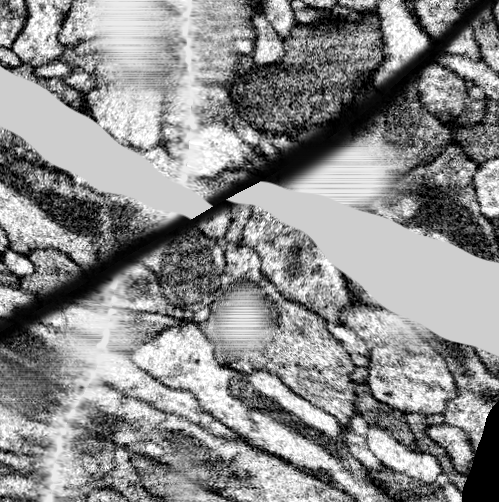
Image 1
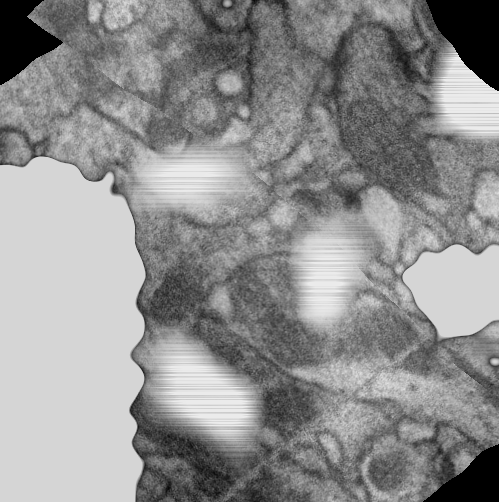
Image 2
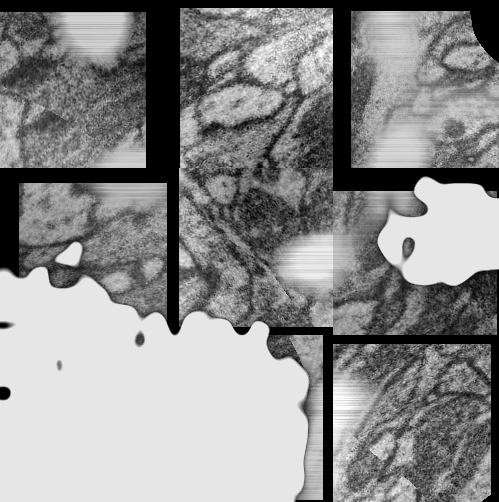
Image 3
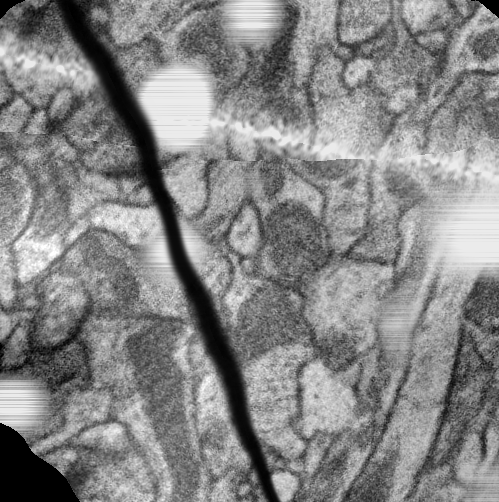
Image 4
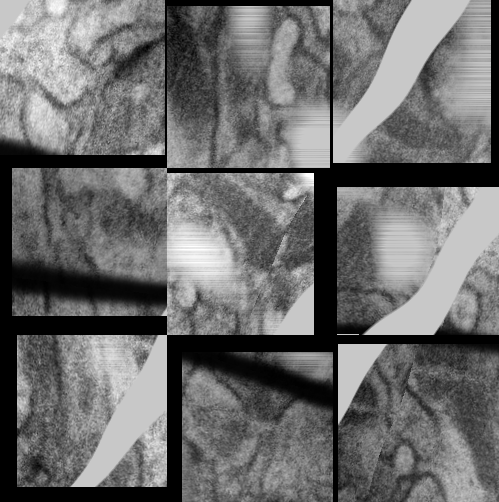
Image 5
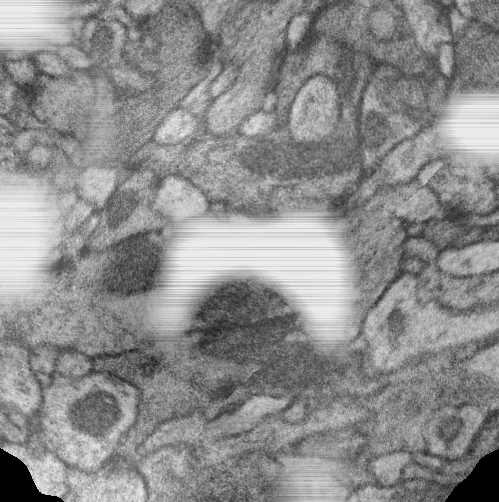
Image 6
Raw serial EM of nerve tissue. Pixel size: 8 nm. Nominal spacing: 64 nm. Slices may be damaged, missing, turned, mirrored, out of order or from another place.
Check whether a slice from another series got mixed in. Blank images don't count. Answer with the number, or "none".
none

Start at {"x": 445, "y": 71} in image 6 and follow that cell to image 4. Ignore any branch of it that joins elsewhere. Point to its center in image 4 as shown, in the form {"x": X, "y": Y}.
{"x": 110, "y": 436}

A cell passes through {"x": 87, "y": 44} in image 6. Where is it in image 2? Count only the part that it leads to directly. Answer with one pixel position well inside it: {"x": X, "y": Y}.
{"x": 431, "y": 63}

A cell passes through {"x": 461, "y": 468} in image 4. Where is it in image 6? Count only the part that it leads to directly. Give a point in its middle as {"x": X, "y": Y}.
{"x": 387, "y": 469}

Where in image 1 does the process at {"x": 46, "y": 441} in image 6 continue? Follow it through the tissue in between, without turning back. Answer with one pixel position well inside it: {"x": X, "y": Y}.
{"x": 2, "y": 300}

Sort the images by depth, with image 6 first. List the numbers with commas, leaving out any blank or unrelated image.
6, 2, 3, 1, 5, 4

